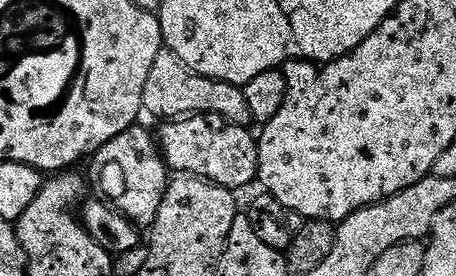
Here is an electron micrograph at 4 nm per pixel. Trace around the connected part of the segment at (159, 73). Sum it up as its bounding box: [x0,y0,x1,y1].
[143,47,254,126]

